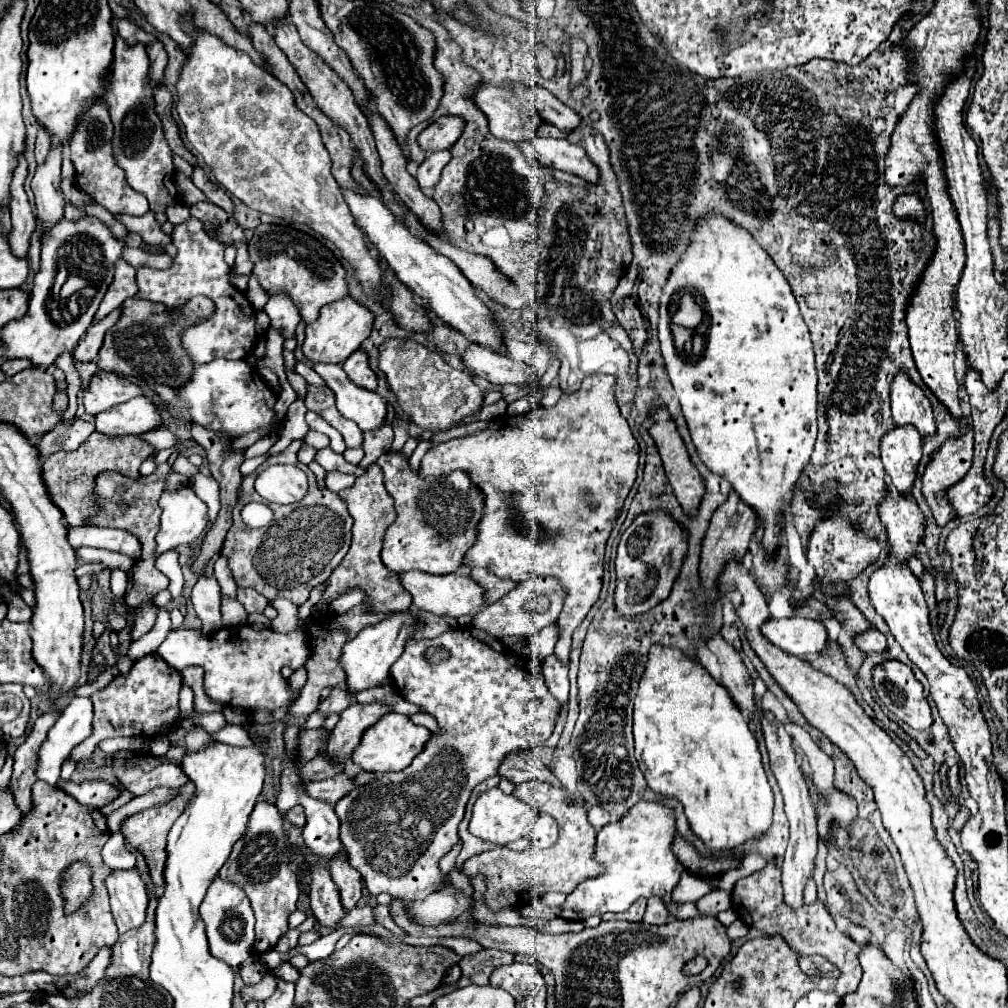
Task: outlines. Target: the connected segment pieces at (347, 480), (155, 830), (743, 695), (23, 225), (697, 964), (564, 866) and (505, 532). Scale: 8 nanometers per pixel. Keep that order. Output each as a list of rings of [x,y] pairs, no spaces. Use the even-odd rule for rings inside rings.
[[[332,471],[332,473],[326,473],[326,487],[332,489],[332,491],[342,491],[346,487],[352,485],[352,481],[356,481],[354,475],[344,475],[344,473],[338,473],[338,471]]]
[[[188,781],[186,785],[180,787],[180,799],[174,799],[172,803],[168,803],[168,807],[146,809],[146,811],[130,815],[122,821],[120,831],[126,837],[126,841],[146,857],[146,863],[150,867],[150,875],[152,875],[154,885],[164,885],[164,867],[166,867],[166,857],[168,857],[166,855],[166,837],[168,837],[168,831],[174,825],[174,821],[182,815],[182,811],[186,807],[186,803],[190,801],[192,793],[194,793],[194,783]]]
[[[720,633],[710,635],[706,639],[706,645],[718,657],[722,683],[728,689],[728,693],[732,695],[732,699],[738,703],[740,709],[744,709],[744,713],[754,715],[756,709],[754,709],[754,699],[752,699],[752,679],[750,679],[738,651],[730,643],[726,643]]]
[[[18,157],[18,167],[14,169],[12,183],[10,183],[10,215],[12,215],[12,233],[10,233],[10,247],[16,257],[28,255],[28,239],[36,227],[34,209],[28,203],[28,195],[24,191],[24,179],[28,175],[26,157]]]
[[[702,956],[690,960],[684,967],[685,974],[695,975],[702,972],[707,966],[707,960]]]
[[[526,781],[514,787],[514,797],[528,803],[530,807],[544,811],[552,815],[560,827],[560,839],[550,849],[544,849],[536,855],[536,859],[528,859],[528,849],[522,853],[516,853],[508,847],[498,847],[488,853],[480,853],[464,863],[464,873],[468,877],[482,873],[488,881],[486,891],[486,903],[492,909],[502,909],[506,905],[510,907],[524,907],[532,901],[534,895],[544,895],[548,891],[560,891],[560,893],[572,893],[584,879],[592,879],[604,873],[602,863],[594,859],[594,843],[596,843],[596,831],[590,825],[586,811],[572,799],[572,795],[566,791],[566,787],[558,789],[548,783],[540,781]],[[560,797],[556,803],[554,799]]]
[[[590,375],[576,393],[562,395],[554,407],[536,407],[526,415],[502,415],[490,421],[484,431],[456,437],[432,447],[424,459],[420,473],[444,477],[454,469],[470,473],[472,481],[486,495],[484,519],[478,527],[476,545],[464,557],[468,567],[484,567],[502,579],[526,581],[538,575],[552,575],[568,589],[564,611],[560,613],[562,635],[554,647],[560,663],[568,665],[572,631],[584,621],[602,589],[604,547],[616,517],[636,481],[640,447],[620,415],[614,399],[614,379],[608,375]]]

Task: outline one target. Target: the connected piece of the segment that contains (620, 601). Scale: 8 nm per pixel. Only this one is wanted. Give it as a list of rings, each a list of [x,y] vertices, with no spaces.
[[[662,511],[644,513],[634,519],[634,523],[624,531],[618,553],[614,561],[616,569],[616,593],[614,593],[614,607],[620,617],[636,617],[670,595],[672,583],[680,571],[680,563],[686,555],[686,539],[684,531],[668,519]]]

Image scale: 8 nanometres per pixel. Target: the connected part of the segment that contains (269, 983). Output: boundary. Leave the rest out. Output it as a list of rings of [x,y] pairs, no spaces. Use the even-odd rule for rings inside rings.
[[[266,973],[260,983],[244,987],[242,997],[244,997],[244,1001],[250,1001],[250,999],[266,1001],[274,993],[274,989],[276,989],[276,977],[274,977],[274,973]]]

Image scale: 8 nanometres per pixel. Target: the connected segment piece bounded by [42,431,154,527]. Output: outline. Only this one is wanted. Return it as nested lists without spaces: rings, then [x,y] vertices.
[[[94,431],[76,451],[70,453],[54,453],[44,459],[42,465],[42,477],[48,485],[52,501],[64,511],[64,523],[70,527],[88,525],[86,521],[96,515],[98,503],[94,495],[94,481],[104,471],[116,471],[120,475],[126,475],[130,479],[138,479],[142,461],[154,451],[150,443],[146,443],[140,437],[124,435],[124,437],[110,437],[100,431]]]

